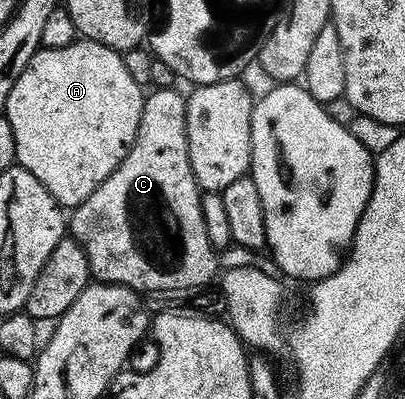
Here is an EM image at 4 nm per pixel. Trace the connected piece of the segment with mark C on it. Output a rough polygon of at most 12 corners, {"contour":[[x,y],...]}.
{"contour":[[154,88],[67,227],[92,278],[214,282],[187,97]]}

